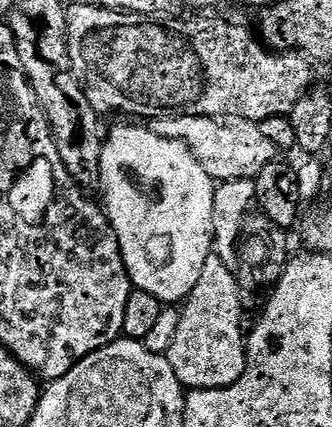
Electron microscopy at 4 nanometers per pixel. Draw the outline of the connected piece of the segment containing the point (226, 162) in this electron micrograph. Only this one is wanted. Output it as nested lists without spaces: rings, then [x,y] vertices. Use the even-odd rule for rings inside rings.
[[[159,116],[149,121],[151,132],[160,134],[160,138],[179,140],[188,145],[216,182],[232,180],[254,180],[269,164],[275,163],[274,144],[264,136],[260,123],[248,118],[235,116]]]

